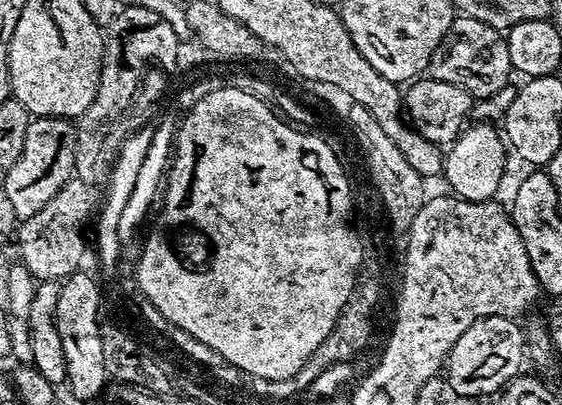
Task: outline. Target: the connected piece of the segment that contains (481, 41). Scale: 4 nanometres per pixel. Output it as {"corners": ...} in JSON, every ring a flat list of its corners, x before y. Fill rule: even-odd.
{"corners":[[456,17,451,23,449,32,445,32,441,44,437,44,426,73,433,80,465,88,465,92,469,92,472,99,493,96,495,92,508,86,513,78,507,39,500,31,479,20]]}

